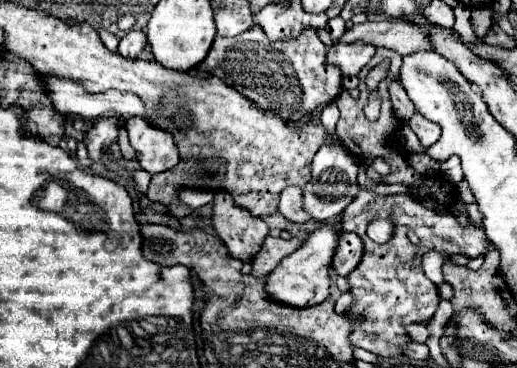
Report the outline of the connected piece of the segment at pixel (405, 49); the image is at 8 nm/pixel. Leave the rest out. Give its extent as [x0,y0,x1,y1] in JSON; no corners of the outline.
[340,21,432,55]

